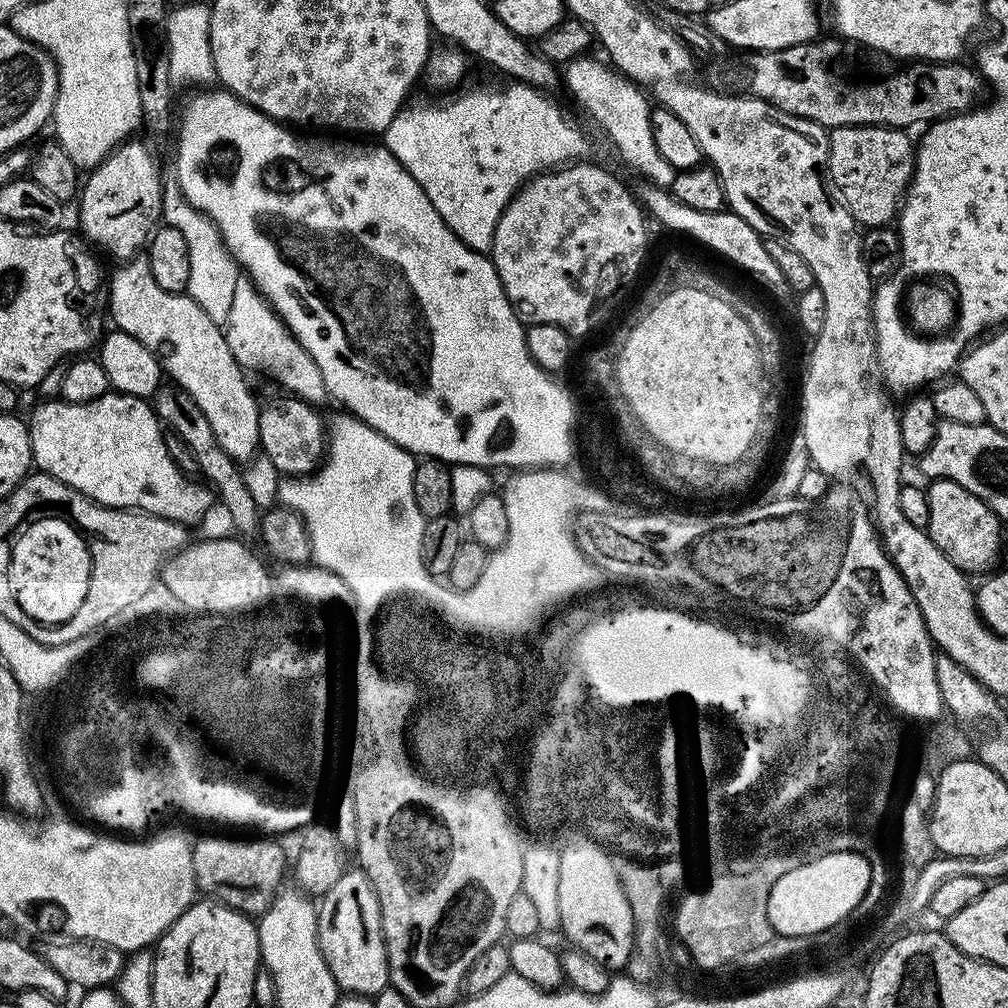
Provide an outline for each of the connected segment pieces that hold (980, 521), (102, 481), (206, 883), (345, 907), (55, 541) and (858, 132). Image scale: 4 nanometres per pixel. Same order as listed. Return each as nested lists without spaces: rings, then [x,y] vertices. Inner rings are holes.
[[[953,480],[931,481],[926,491],[930,506],[930,518],[926,531],[929,538],[938,546],[938,550],[942,550],[942,554],[946,554],[946,558],[950,558],[950,562],[954,562],[954,566],[958,566],[965,574],[984,571],[987,573],[995,569],[997,567],[996,555],[1000,552],[1000,527],[1002,527],[1000,517],[993,512],[990,506],[986,506],[986,502],[982,502],[982,498],[970,494],[970,490],[958,486],[958,482]]]
[[[109,390],[105,396],[85,404],[71,404],[63,398],[44,400],[32,412],[30,431],[35,467],[66,482],[66,486],[74,486],[74,490],[86,494],[102,506],[131,508],[161,516],[176,524],[193,526],[211,510],[212,500],[214,504],[211,487],[183,473],[167,453],[165,429],[155,407],[147,399]]]
[[[204,836],[192,844],[192,865],[196,887],[205,897],[218,900],[245,916],[259,918],[281,891],[284,867],[290,861],[283,856],[279,839],[227,840],[224,836]]]
[[[346,870],[319,901],[318,946],[341,993],[375,997],[389,987],[388,955],[382,930],[382,910],[372,880],[362,870]]]
[[[52,517],[32,523],[12,547],[10,588],[22,610],[42,624],[64,624],[78,612],[89,590],[92,559],[88,544],[72,524]]]
[[[834,128],[828,137],[828,169],[857,225],[882,228],[897,219],[912,182],[914,140],[899,128]]]

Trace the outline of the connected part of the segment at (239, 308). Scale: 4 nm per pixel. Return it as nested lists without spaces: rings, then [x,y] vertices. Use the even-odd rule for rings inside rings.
[[[240,275],[234,286],[230,318],[222,327],[230,354],[234,354],[241,368],[249,373],[273,376],[284,387],[281,389],[285,393],[299,396],[313,406],[320,406],[323,400],[329,399],[322,370],[318,370],[314,358],[310,358],[310,354],[297,342],[296,335],[285,326],[284,319],[272,309],[266,297],[256,289],[256,283],[247,275]]]

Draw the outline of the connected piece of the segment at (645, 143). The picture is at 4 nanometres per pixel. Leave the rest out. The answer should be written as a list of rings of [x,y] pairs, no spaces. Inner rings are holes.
[[[588,59],[568,61],[562,72],[563,87],[572,91],[572,96],[580,103],[581,110],[592,116],[593,122],[608,135],[609,142],[616,147],[617,154],[634,171],[641,172],[649,185],[667,189],[676,177],[677,169],[672,168],[670,162],[666,162],[666,158],[658,154],[658,146],[654,146],[654,134],[650,130],[652,108],[649,97],[619,71],[608,72],[607,63],[599,64],[596,60]]]

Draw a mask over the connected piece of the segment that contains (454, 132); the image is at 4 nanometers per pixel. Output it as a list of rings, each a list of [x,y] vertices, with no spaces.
[[[508,82],[505,88],[468,88],[457,91],[449,100],[444,100],[441,104],[412,104],[401,110],[394,118],[394,122],[390,122],[390,126],[382,133],[382,144],[390,150],[390,154],[394,154],[394,158],[407,172],[414,178],[414,182],[418,182],[418,186],[422,186],[422,190],[426,194],[426,198],[430,198],[430,202],[434,206],[434,210],[438,210],[438,214],[442,214],[442,218],[446,222],[446,226],[450,226],[450,230],[454,230],[454,234],[466,246],[470,246],[476,252],[485,254],[491,253],[492,243],[494,242],[494,230],[498,226],[498,218],[504,213],[504,208],[514,198],[516,191],[521,188],[533,176],[559,168],[569,162],[576,162],[581,159],[580,156],[584,152],[584,136],[580,133],[580,128],[574,121],[568,120],[568,116],[551,100],[552,96],[545,94],[538,88],[532,87],[530,84],[517,82]]]

